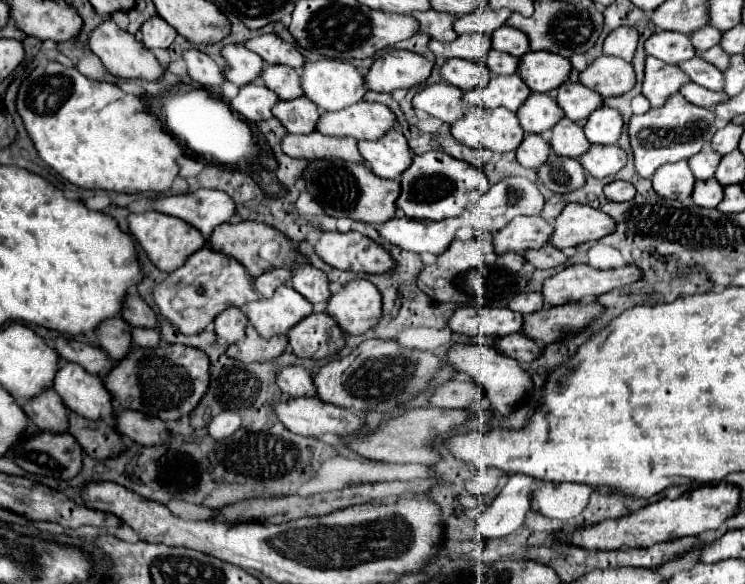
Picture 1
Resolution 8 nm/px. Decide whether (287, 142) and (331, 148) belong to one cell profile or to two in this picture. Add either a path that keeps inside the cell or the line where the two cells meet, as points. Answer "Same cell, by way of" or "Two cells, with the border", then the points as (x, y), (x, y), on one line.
Same cell, by way of (310, 141)

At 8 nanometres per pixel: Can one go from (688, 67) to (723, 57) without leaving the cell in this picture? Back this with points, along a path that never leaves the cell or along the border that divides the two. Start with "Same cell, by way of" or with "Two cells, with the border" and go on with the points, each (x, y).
Two cells, with the border (701, 55), (706, 61), (713, 63), (720, 71), (723, 72)

